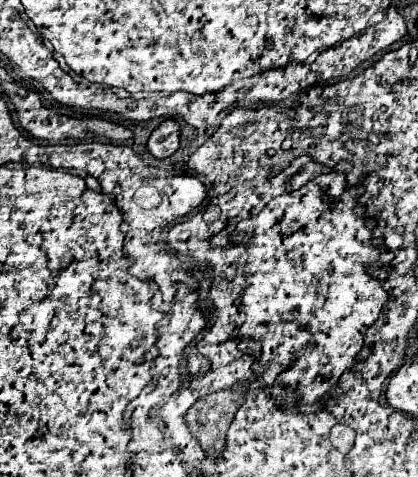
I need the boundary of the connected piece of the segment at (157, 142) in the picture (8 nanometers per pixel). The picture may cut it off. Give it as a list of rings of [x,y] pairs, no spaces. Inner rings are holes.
[[[169,118],[157,130],[153,130],[153,134],[147,142],[147,148],[155,158],[169,158],[171,154],[175,154],[179,148],[179,124],[177,124],[177,120]]]

